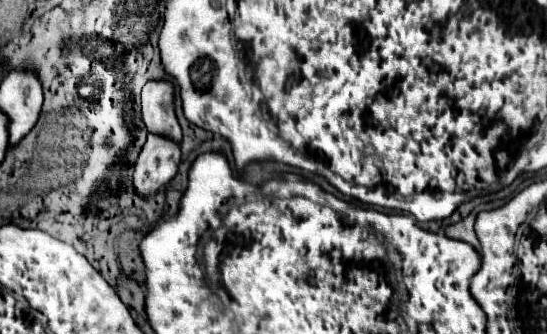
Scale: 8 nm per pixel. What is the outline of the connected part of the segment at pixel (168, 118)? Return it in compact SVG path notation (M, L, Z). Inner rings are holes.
M150 80L142 88L142 120L148 132L182 140L182 130L174 110L174 86L166 80Z

